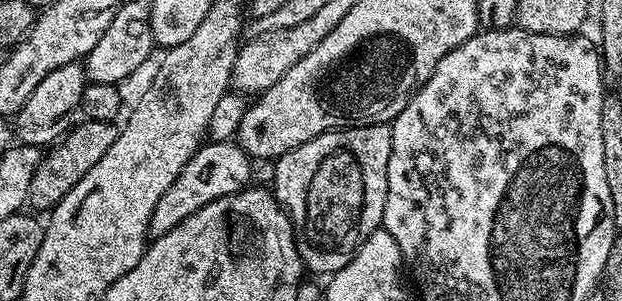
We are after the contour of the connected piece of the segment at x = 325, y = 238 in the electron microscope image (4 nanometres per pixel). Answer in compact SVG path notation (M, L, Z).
M378 123L326 131L274 160L273 194L291 219L299 238L299 256L310 274L334 275L374 231L380 230L390 156L391 128Z

